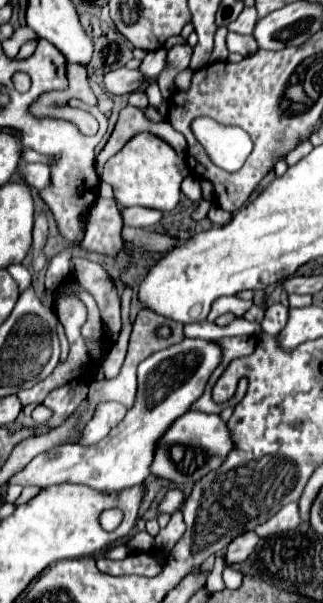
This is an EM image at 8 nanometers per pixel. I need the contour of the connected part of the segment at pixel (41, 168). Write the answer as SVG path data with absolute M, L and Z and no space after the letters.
M21 163L17 173L29 187L35 189L43 189L49 181L49 167L45 163Z

